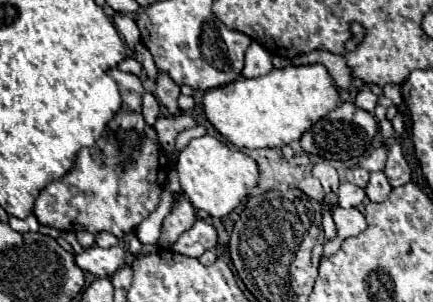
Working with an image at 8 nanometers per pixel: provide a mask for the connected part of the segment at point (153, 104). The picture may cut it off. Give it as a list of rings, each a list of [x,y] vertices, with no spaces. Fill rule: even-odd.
[[[145,92],[143,94],[143,118],[149,126],[153,126],[157,116],[159,116],[159,102],[151,92]]]

